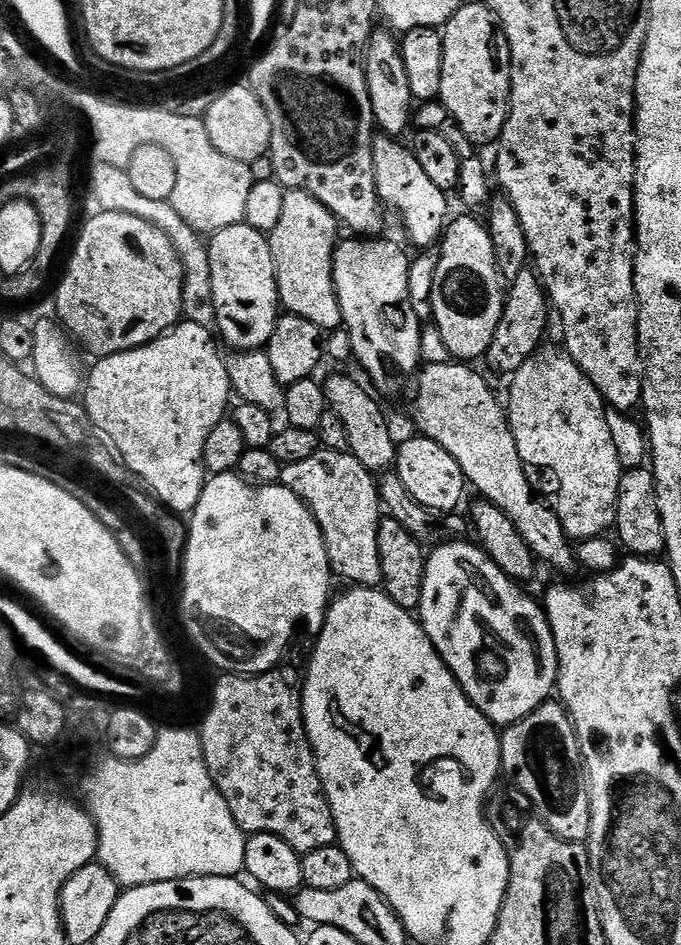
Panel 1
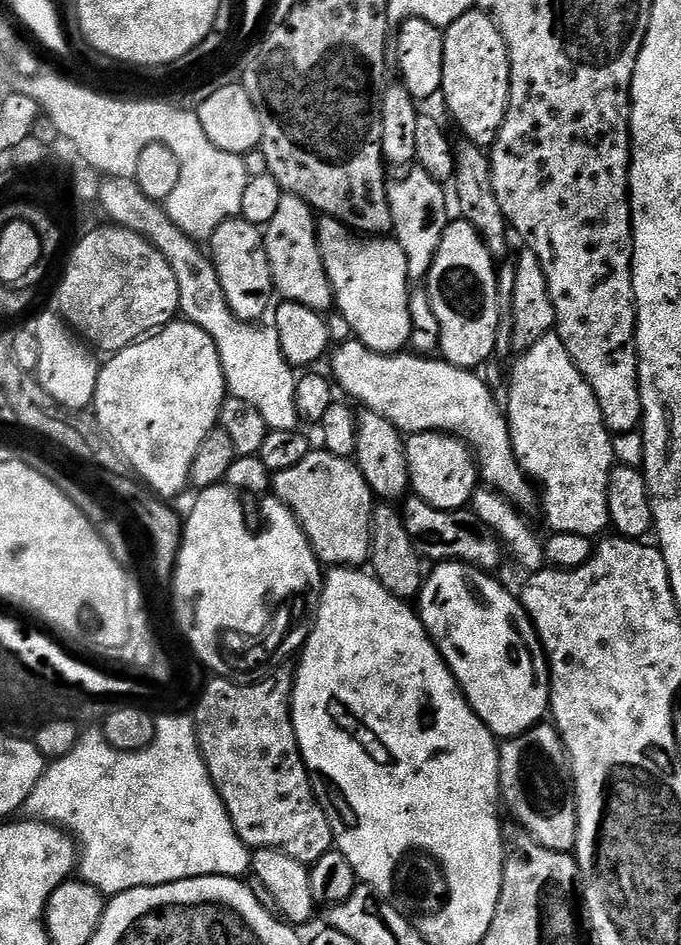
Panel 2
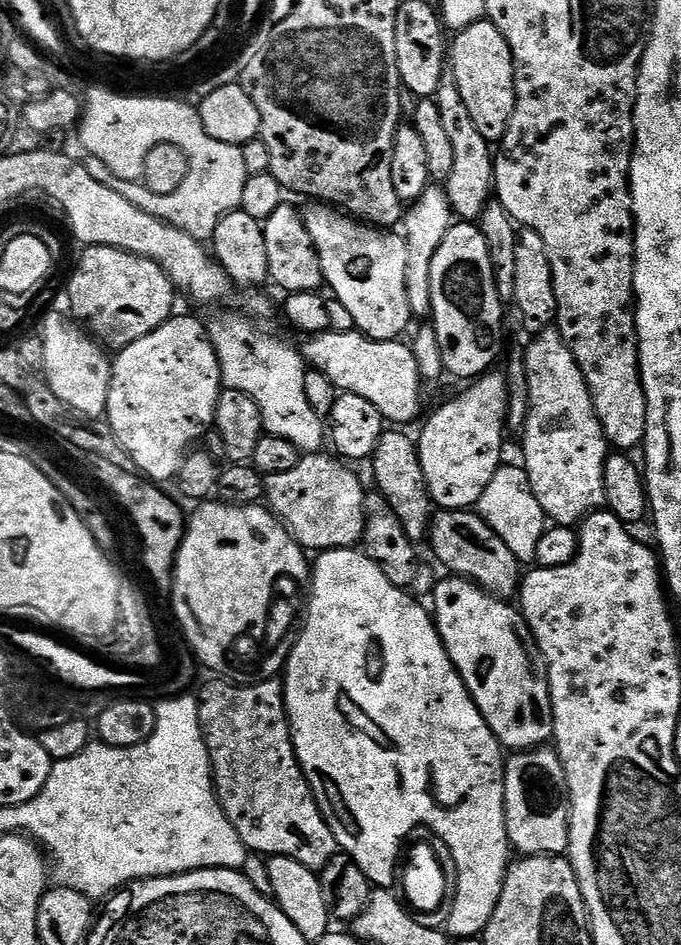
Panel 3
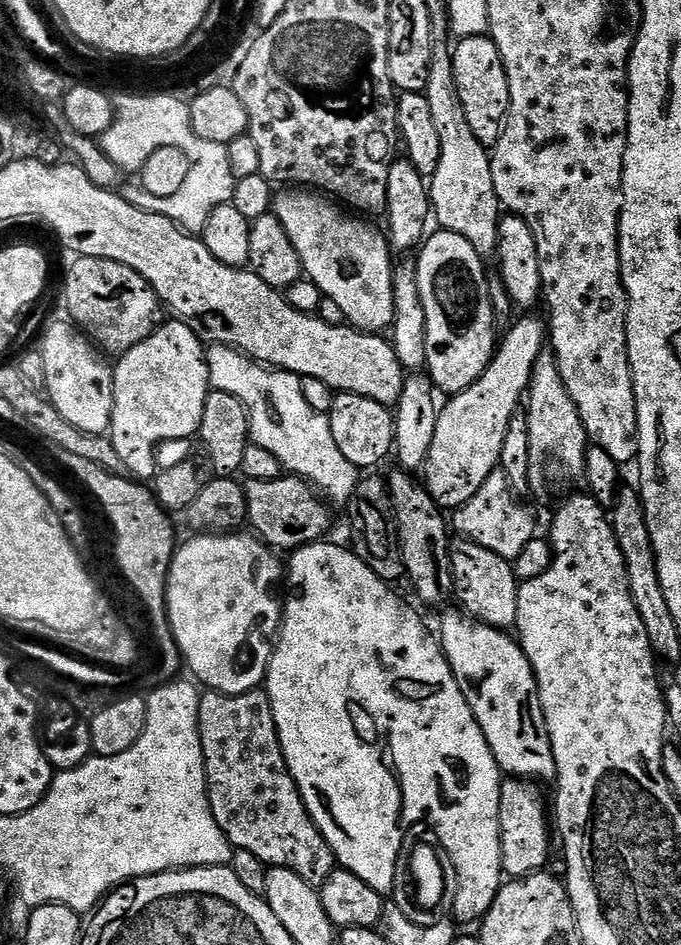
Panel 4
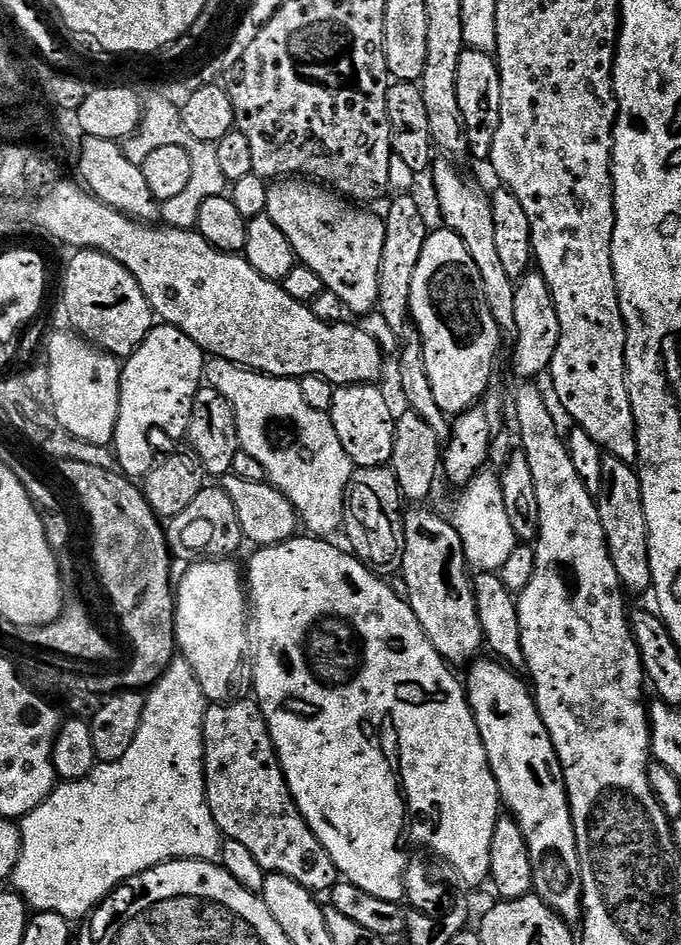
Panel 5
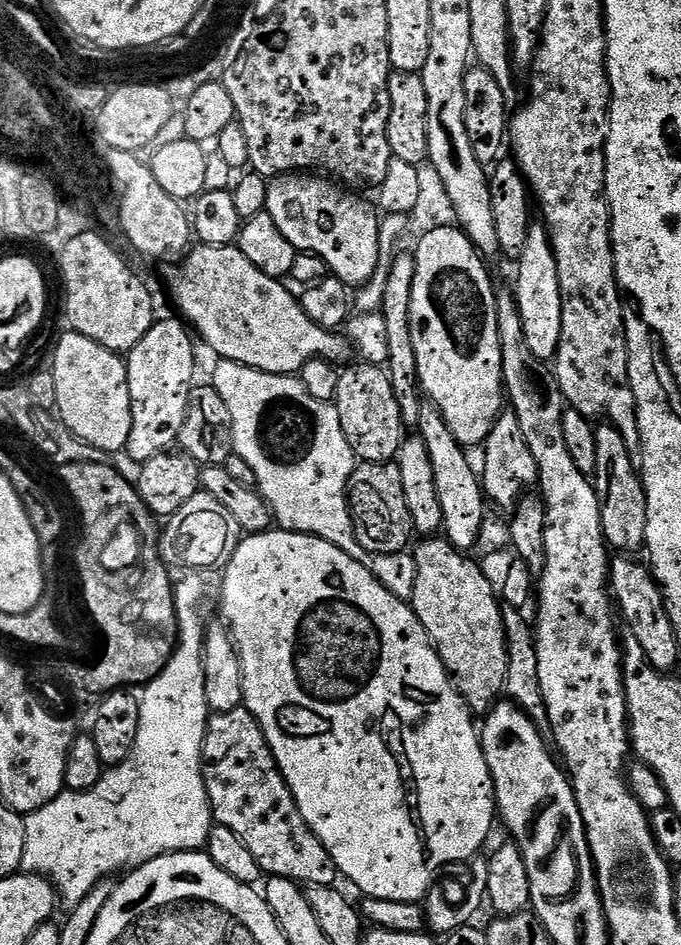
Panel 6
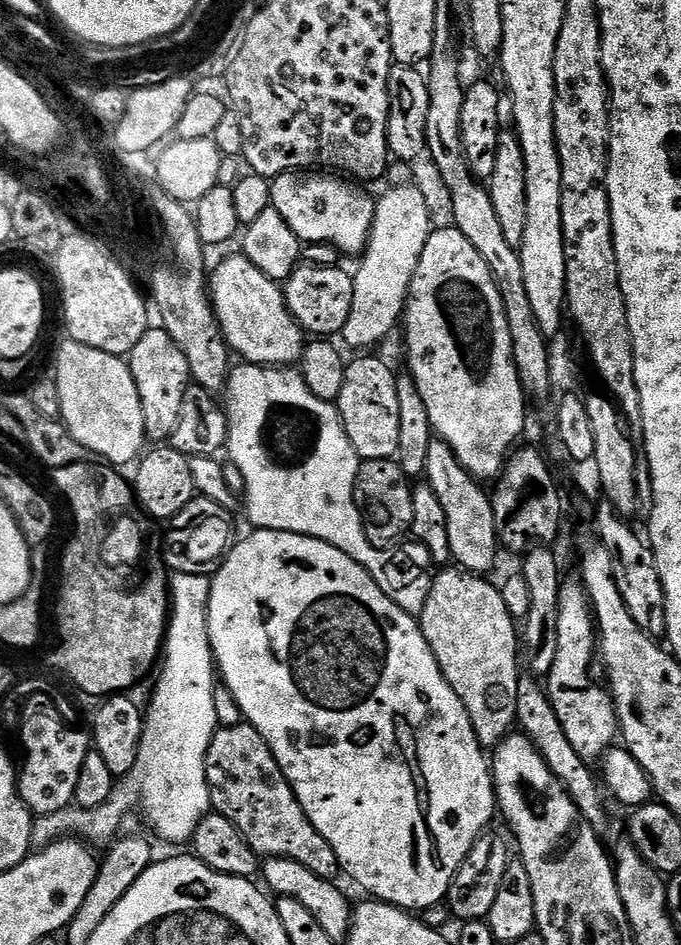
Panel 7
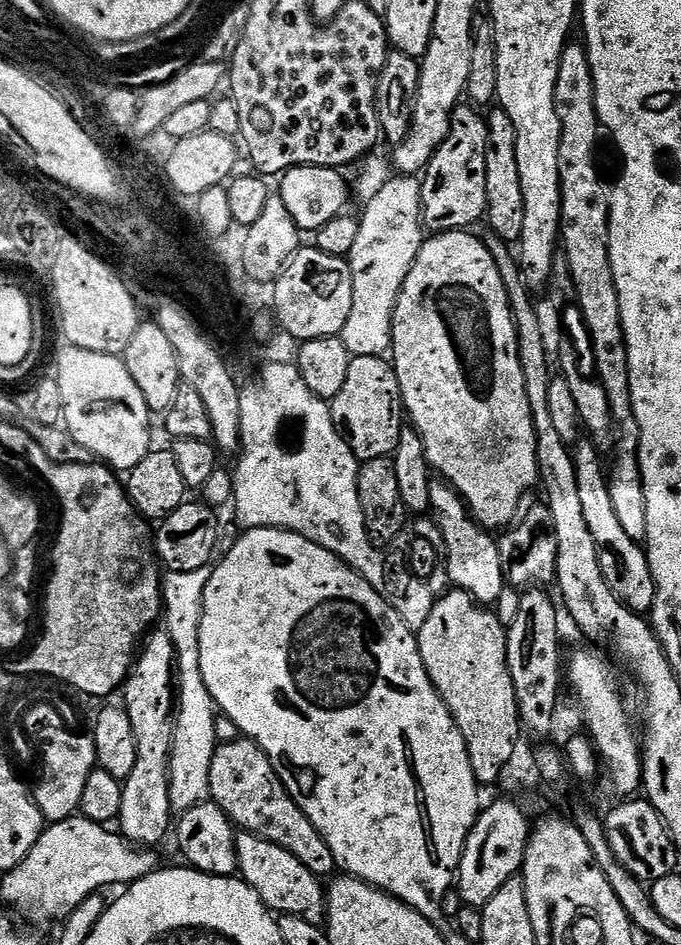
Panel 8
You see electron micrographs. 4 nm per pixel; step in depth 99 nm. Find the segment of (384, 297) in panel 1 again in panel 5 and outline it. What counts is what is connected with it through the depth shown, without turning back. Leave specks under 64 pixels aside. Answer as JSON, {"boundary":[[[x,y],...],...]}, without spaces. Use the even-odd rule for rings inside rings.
{"boundary":[[[280,178],[269,183],[266,215],[290,238],[299,263],[322,278],[327,291],[338,294],[349,313],[364,316],[378,302],[378,274],[386,226],[381,217],[339,192],[308,178]]]}

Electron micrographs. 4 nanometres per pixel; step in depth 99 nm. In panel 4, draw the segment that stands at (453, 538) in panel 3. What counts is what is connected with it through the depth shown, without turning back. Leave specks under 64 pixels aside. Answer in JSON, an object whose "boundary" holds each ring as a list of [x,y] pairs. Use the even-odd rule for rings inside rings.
{"boundary":[[[456,538],[451,541],[452,574],[457,589],[461,588],[460,600],[463,611],[472,619],[492,628],[508,630],[516,623],[518,614],[518,590],[515,567],[498,554],[479,545],[474,540]]]}

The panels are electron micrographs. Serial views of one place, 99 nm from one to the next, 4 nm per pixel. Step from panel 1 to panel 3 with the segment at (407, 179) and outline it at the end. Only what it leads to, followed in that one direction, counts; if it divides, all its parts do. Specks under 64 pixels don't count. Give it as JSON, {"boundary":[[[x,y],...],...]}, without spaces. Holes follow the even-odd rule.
{"boundary":[[[430,186],[416,200],[411,201],[409,210],[402,220],[402,235],[406,246],[406,298],[410,302],[413,317],[431,317],[430,302],[430,266],[434,262],[434,254],[438,246],[442,246],[442,238],[446,238],[448,229],[454,223],[454,213],[448,202],[447,191],[440,186]]]}

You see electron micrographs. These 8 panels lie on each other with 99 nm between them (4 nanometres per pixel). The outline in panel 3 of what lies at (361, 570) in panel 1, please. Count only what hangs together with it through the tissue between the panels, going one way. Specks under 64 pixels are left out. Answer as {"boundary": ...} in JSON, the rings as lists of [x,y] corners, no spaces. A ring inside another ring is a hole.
{"boundary":[[[305,455],[294,470],[274,474],[264,481],[268,511],[288,529],[301,548],[312,554],[327,552],[329,548],[356,548],[364,538],[366,488],[360,485],[347,463],[333,455],[324,455]]]}

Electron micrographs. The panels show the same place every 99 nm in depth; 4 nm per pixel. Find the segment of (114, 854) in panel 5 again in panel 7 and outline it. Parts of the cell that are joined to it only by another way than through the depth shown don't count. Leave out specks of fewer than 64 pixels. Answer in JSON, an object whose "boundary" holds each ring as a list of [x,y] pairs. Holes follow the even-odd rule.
{"boundary":[[[177,572],[171,577],[170,619],[162,649],[160,681],[152,692],[148,708],[146,704],[144,733],[134,770],[113,787],[112,796],[102,806],[65,810],[37,819],[34,824],[37,845],[43,846],[61,834],[72,833],[88,842],[111,841],[121,831],[124,815],[135,808],[140,808],[145,822],[162,839],[172,844],[191,841],[194,830],[198,830],[198,822],[202,822],[212,808],[206,782],[206,754],[218,727],[214,710],[218,669],[208,637],[211,589],[212,581],[208,576]]]}

